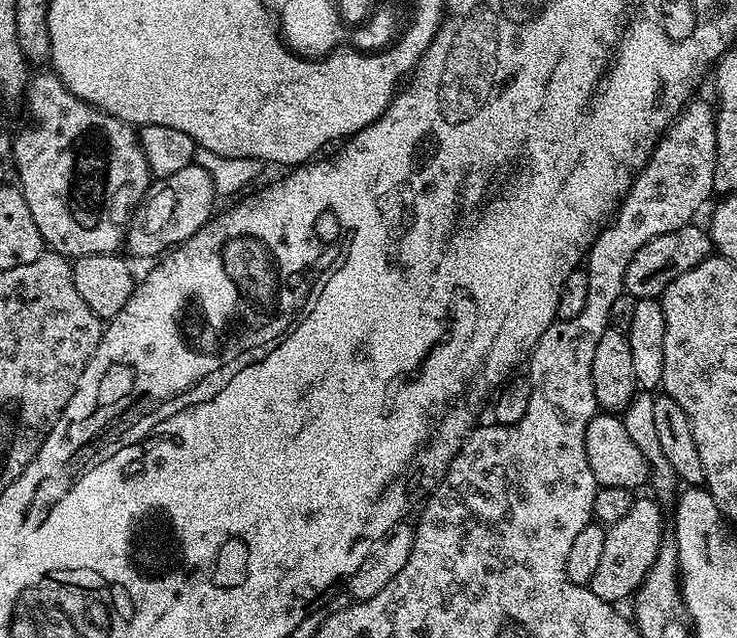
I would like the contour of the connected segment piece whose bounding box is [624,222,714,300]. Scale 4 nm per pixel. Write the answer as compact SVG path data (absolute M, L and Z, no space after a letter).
M693 222L678 230L670 230L670 234L658 234L658 238L650 238L642 250L630 258L630 266L626 266L624 291L637 300L655 300L664 295L666 286L678 278L678 274L686 274L686 270L694 270L698 262L713 255L712 237L699 223Z

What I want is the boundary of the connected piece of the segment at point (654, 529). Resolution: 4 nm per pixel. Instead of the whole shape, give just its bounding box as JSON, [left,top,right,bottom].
[591,499,665,604]

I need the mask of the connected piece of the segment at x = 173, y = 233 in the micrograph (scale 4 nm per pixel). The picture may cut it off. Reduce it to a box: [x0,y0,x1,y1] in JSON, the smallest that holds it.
[126,162,218,258]

